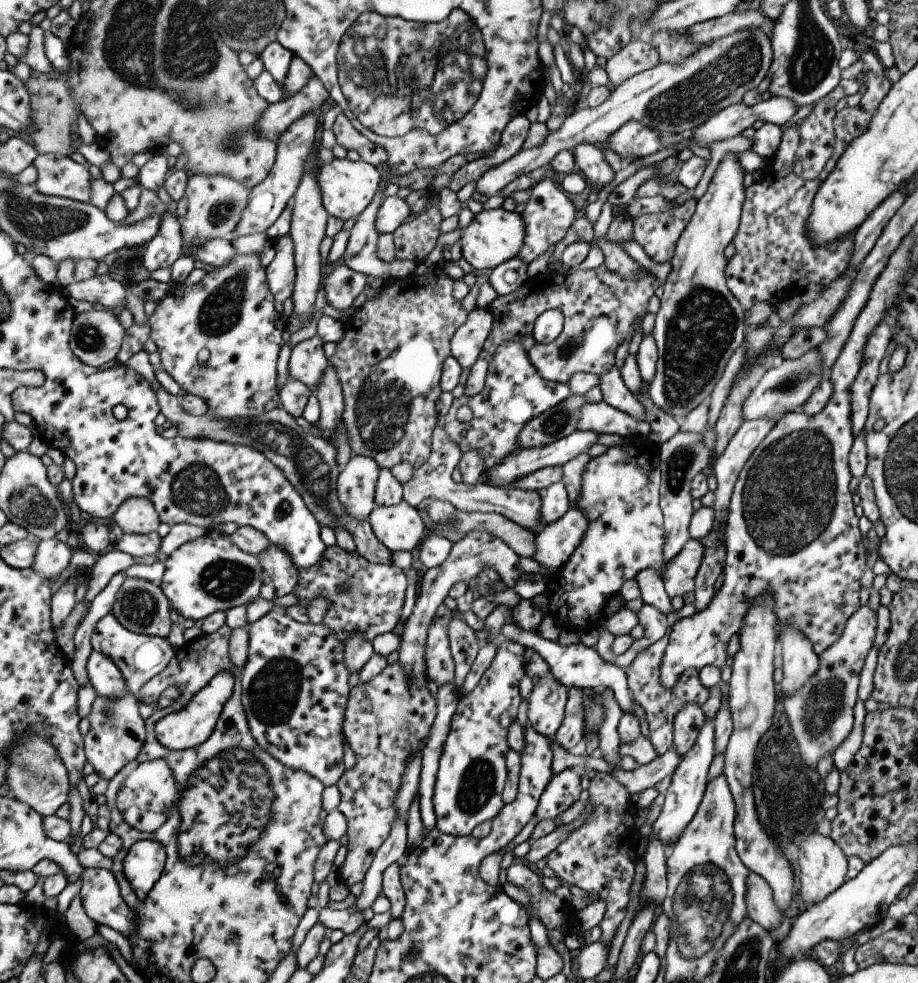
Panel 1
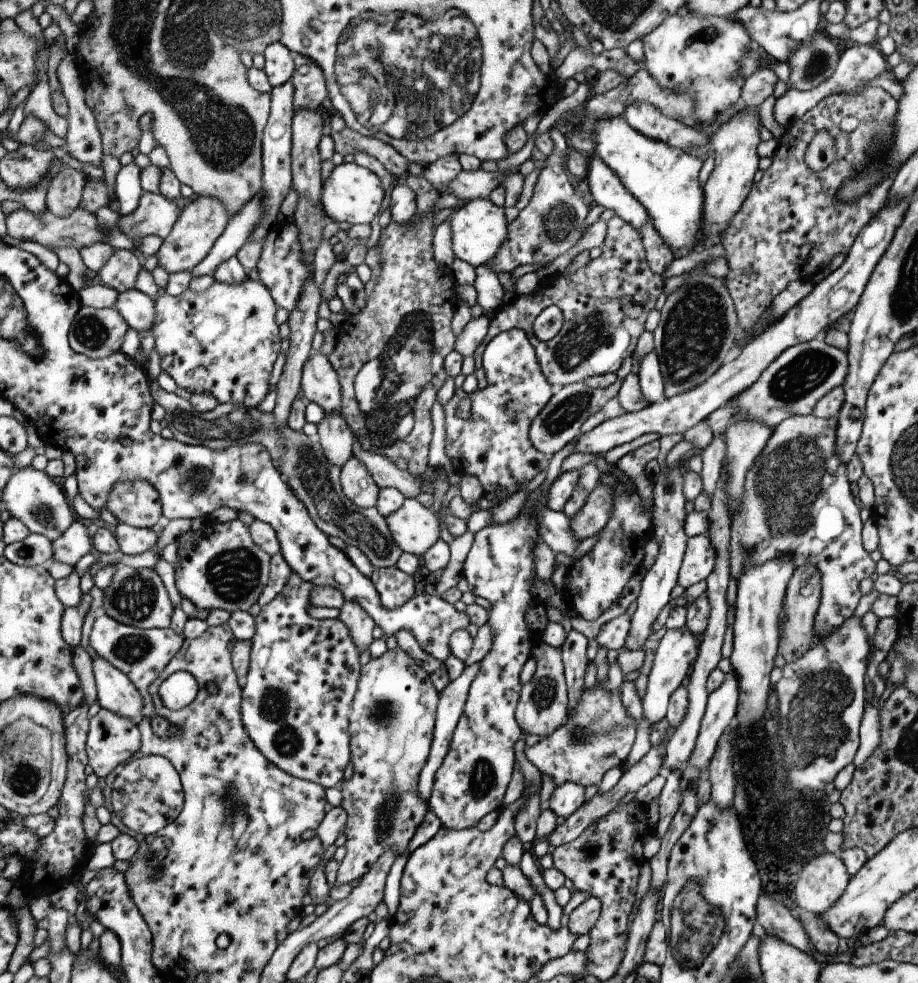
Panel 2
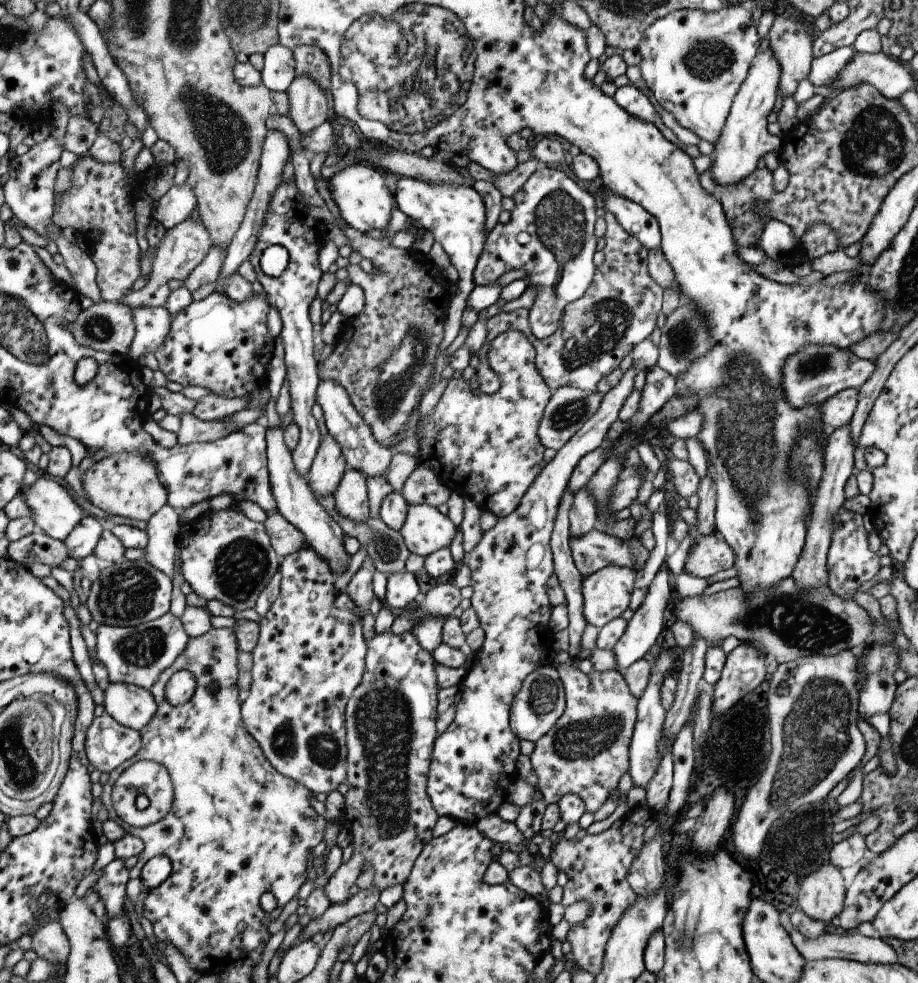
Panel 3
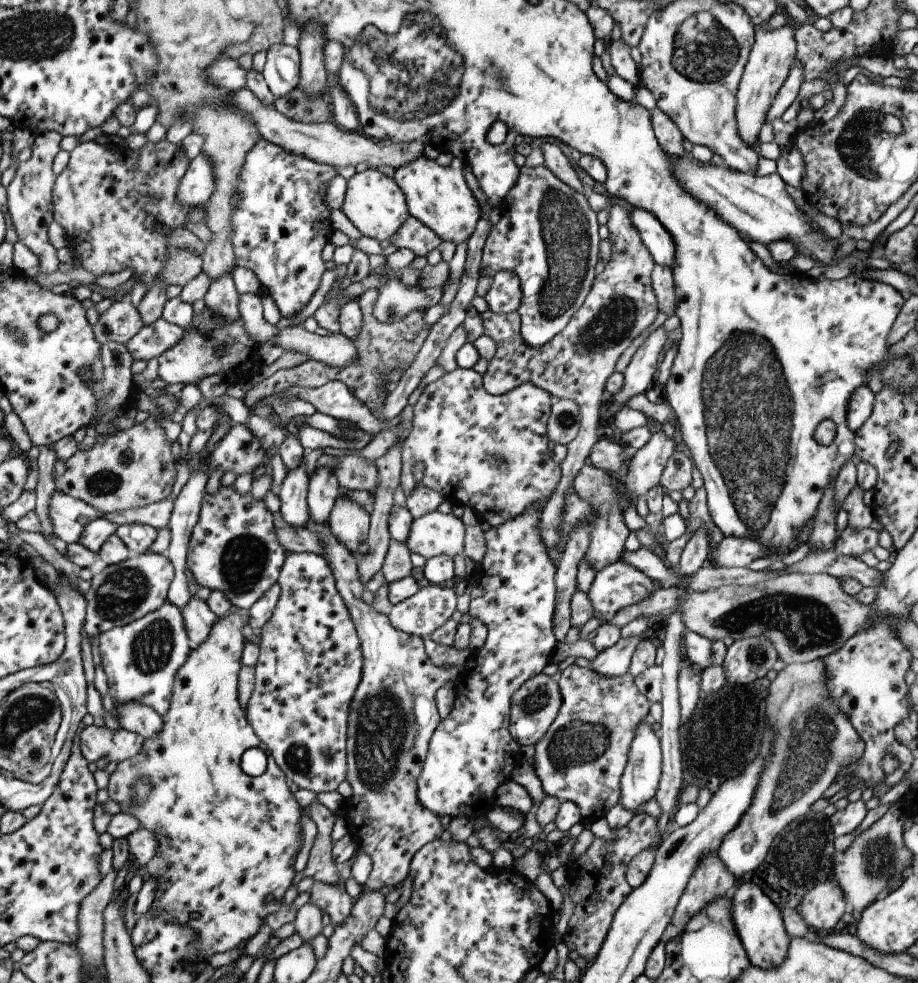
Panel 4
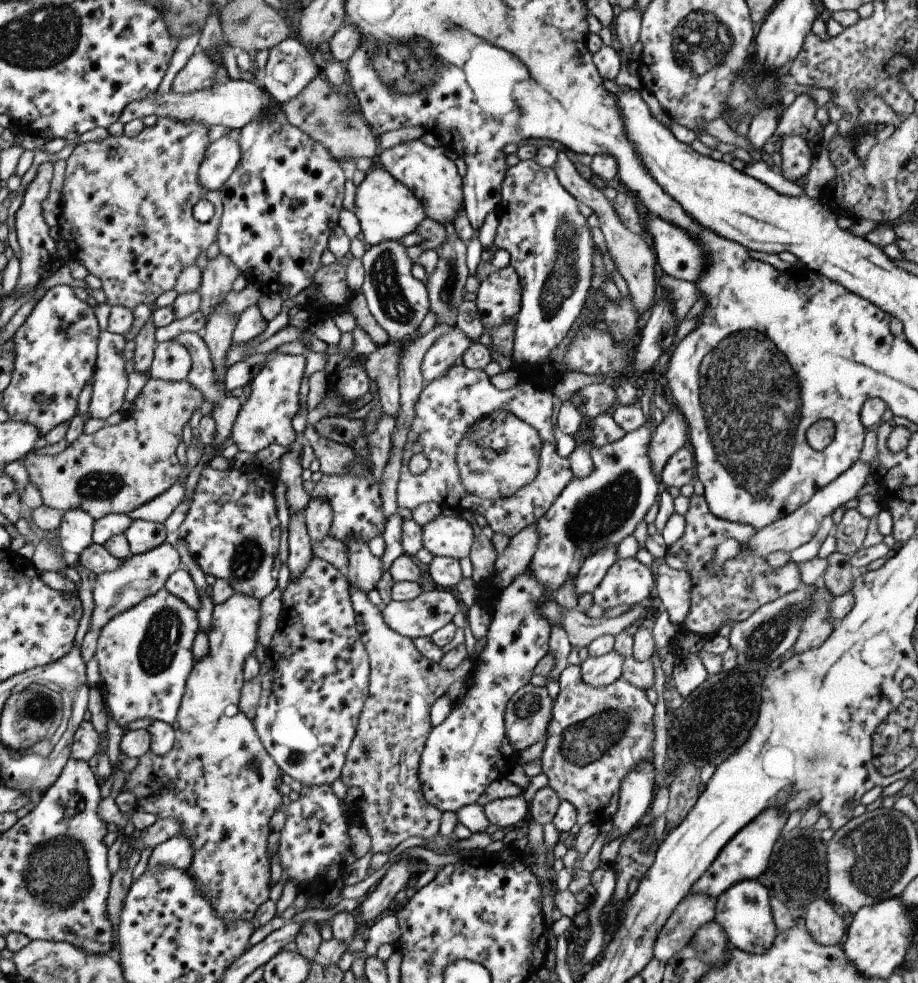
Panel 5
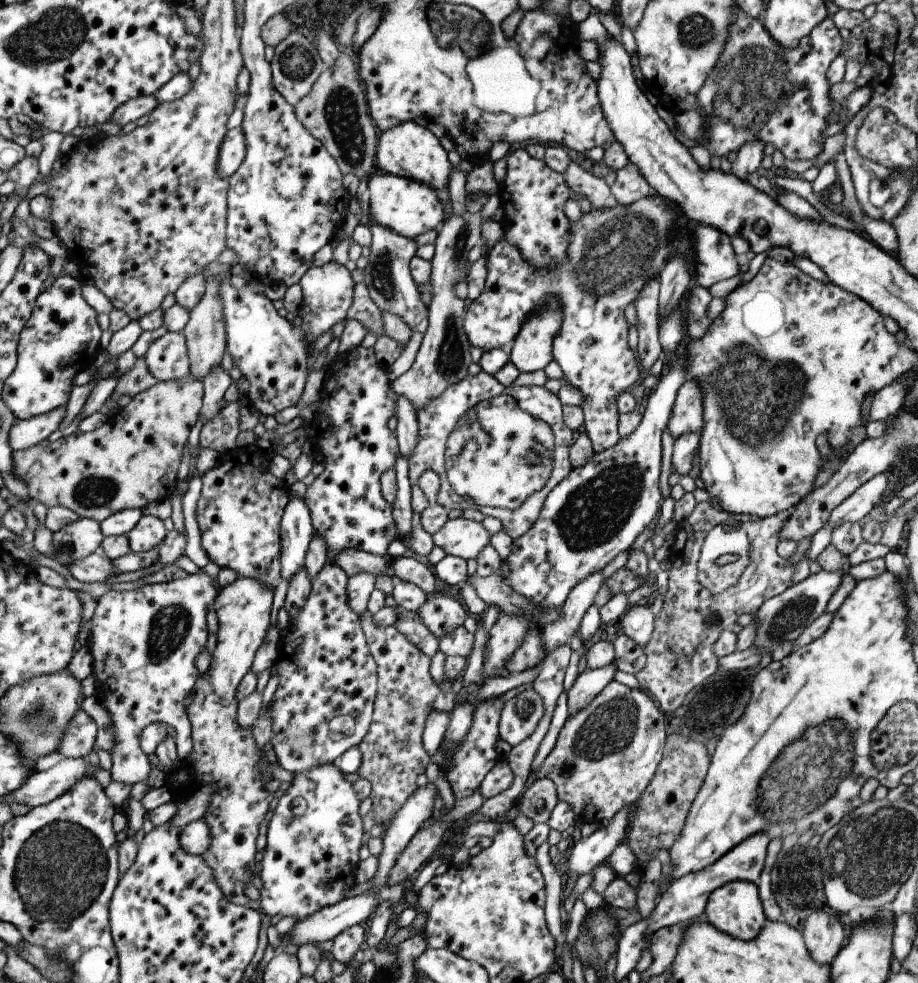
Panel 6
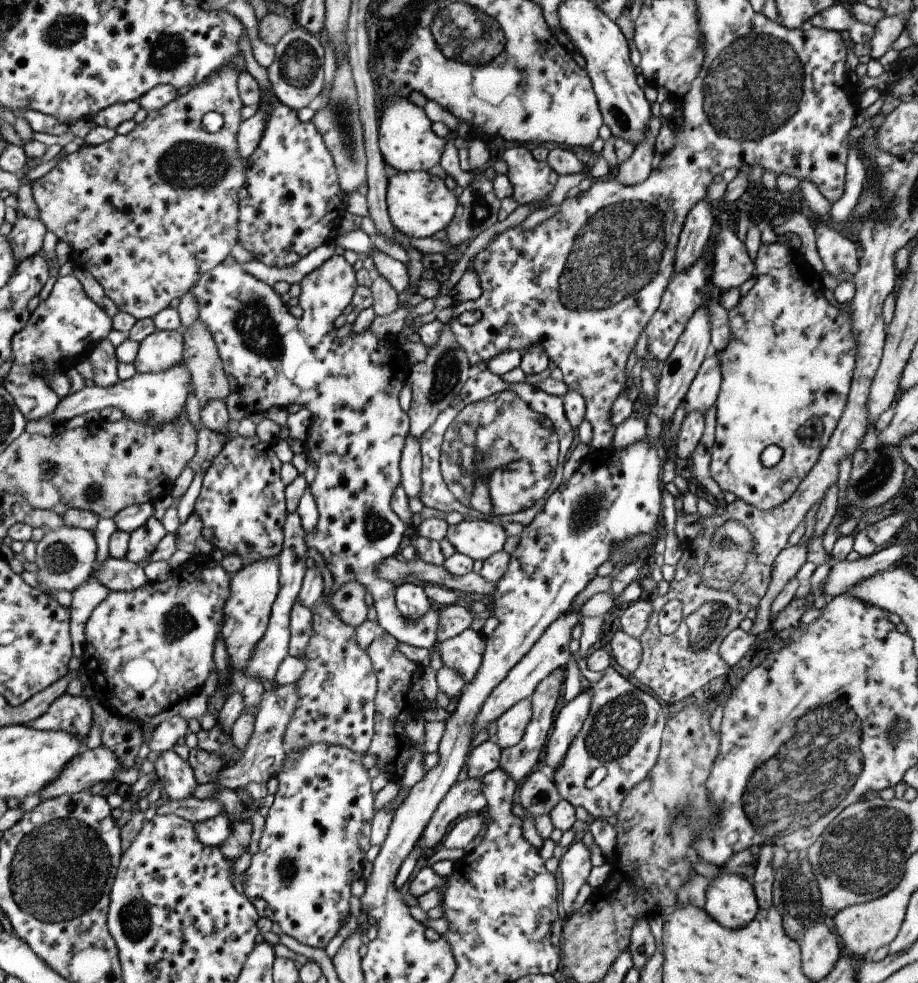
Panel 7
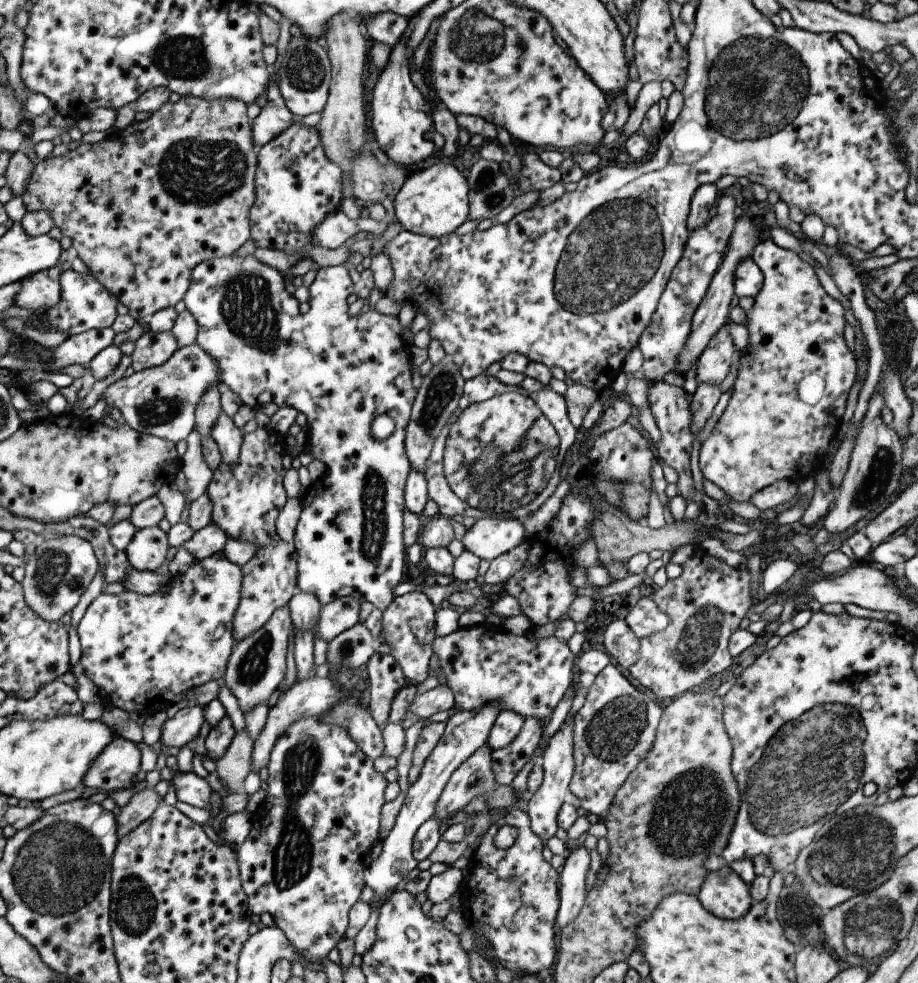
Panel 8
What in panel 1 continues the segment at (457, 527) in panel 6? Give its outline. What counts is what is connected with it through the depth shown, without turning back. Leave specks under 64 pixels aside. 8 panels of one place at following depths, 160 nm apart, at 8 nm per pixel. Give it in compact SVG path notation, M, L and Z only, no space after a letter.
M401 500L389 506L374 506L366 516L375 538L393 552L393 550L408 550L427 535L423 525L421 508L412 507Z

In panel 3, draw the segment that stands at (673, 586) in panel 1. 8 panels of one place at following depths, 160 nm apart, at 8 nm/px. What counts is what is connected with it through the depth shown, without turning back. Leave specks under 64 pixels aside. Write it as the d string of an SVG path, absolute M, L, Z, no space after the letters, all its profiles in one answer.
M699 535L688 548L682 570L689 576L707 579L719 570L727 570L734 563L734 552L721 538Z

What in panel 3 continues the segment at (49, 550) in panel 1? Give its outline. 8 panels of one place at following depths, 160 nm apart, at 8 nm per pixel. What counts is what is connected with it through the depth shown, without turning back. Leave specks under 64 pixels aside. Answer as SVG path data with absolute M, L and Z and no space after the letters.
M91 514L83 515L62 540L67 557L79 562L87 554L93 553L105 527L100 520L93 519Z

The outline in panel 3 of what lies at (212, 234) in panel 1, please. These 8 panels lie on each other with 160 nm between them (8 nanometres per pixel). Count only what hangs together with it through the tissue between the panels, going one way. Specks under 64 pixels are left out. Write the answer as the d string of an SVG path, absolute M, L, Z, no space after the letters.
M187 217L166 229L154 248L156 252L152 254L152 265L148 278L122 297L120 302L131 310L139 307L163 307L171 291L167 286L167 281L175 279L183 282L193 268L199 264L199 261L203 260L211 245L211 237L199 218Z

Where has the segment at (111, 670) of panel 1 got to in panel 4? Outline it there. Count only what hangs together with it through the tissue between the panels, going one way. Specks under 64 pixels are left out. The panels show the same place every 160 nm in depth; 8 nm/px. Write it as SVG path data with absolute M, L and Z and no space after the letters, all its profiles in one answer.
M115 703L115 714L121 729L140 734L144 739L153 738L162 727L162 718L143 703Z

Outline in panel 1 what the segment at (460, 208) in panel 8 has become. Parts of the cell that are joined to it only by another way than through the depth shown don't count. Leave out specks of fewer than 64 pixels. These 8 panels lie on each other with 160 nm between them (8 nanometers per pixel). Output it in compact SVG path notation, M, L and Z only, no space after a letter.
M333 157L330 162L319 163L316 170L316 181L326 213L344 222L349 218L357 217L371 202L381 178L377 169L364 160L349 161L346 157L343 159Z

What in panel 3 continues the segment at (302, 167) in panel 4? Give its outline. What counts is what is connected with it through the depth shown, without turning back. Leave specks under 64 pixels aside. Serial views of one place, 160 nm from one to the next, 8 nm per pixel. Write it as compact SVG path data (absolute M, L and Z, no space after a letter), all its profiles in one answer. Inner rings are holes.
M280 181L271 197L266 217L259 231L257 242L248 256L248 261L254 268L256 280L261 284L266 299L271 307L275 307L281 320L280 338L282 340L282 351L284 366L289 381L290 409L292 420L299 427L298 443L291 451L295 470L300 474L307 474L310 469L318 442L320 441L319 430L315 419L311 414L311 407L315 404L314 394L318 383L316 373L316 361L313 359L311 339L313 331L311 322L307 316L309 303L316 295L317 282L322 275L317 265L317 253L321 245L319 230L316 228L317 221L310 217L305 201L296 189ZM278 244L288 252L287 266L275 278L267 276L259 270L258 258L266 246Z

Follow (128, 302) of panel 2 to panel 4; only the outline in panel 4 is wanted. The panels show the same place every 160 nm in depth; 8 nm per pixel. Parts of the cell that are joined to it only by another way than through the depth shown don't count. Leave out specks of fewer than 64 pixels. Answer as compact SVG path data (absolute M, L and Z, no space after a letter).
M159 317L151 324L142 325L137 334L124 344L124 347L133 361L145 360L147 362L156 353L174 347L185 334L186 331L181 327Z

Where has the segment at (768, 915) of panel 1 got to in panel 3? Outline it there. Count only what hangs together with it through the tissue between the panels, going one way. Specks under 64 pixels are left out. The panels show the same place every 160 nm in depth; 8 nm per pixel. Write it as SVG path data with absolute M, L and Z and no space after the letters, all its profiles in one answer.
M787 914L782 915L782 922L793 946L805 961L847 959L873 964L896 962L893 949L881 938L865 937L857 931L837 935L833 934L832 929L829 929L824 935L808 939L797 930L791 929L787 918Z

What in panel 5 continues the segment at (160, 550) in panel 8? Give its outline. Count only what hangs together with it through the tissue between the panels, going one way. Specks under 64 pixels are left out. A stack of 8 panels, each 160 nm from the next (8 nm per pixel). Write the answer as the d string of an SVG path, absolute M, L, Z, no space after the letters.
M133 520L123 532L130 555L139 555L164 543L166 534L163 523Z

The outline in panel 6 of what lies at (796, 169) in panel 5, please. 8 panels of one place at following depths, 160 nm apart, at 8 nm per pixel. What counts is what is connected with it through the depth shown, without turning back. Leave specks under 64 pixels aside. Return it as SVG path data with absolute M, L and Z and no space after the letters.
M735 6L733 8L731 26L727 28L727 38L723 42L723 50L715 60L711 72L705 76L703 86L695 94L699 111L705 120L703 139L700 144L720 160L727 158L730 152L737 152L745 142L761 140L763 144L771 144L774 150L790 161L796 159L816 158L823 150L821 132L827 128L827 116L831 115L833 100L829 96L829 86L826 72L831 62L840 54L842 39L832 18L826 17L819 22L799 44L791 50L777 44L761 21L750 18Z

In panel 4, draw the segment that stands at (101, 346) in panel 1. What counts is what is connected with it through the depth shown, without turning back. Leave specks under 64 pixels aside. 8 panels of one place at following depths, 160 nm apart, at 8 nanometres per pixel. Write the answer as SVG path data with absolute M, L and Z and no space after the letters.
M127 299L115 300L106 309L105 312L98 314L98 319L95 324L91 325L91 330L94 339L100 345L107 343L119 343L124 345L132 336L137 334L137 331L142 327L137 309Z

